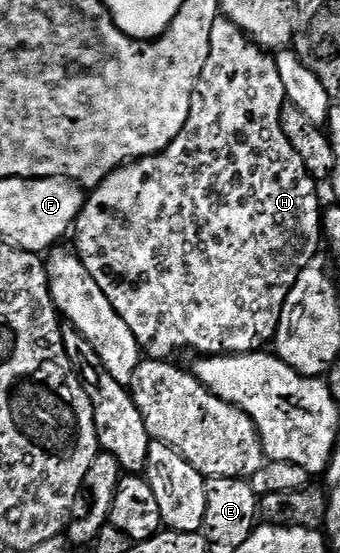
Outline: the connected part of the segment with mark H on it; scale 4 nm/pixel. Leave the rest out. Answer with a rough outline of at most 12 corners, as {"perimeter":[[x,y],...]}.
{"perimeter":[[218,18],[76,254],[148,359],[264,349],[322,251],[276,59]]}

